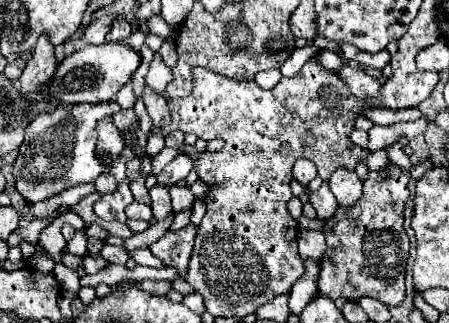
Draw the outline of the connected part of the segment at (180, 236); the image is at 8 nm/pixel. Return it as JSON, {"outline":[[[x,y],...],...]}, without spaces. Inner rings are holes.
{"outline":[[[193,224],[181,228],[179,232],[167,232],[163,238],[159,238],[155,244],[149,246],[153,256],[157,256],[165,266],[177,268],[179,276],[183,278],[187,272],[187,262],[193,250],[193,240],[197,228]]]}

